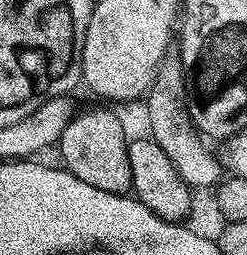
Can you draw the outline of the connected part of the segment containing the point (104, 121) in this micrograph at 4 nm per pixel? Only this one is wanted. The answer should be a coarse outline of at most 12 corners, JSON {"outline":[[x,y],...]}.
{"outline":[[111,111],[76,114],[62,166],[93,189],[131,191],[129,135]]}

